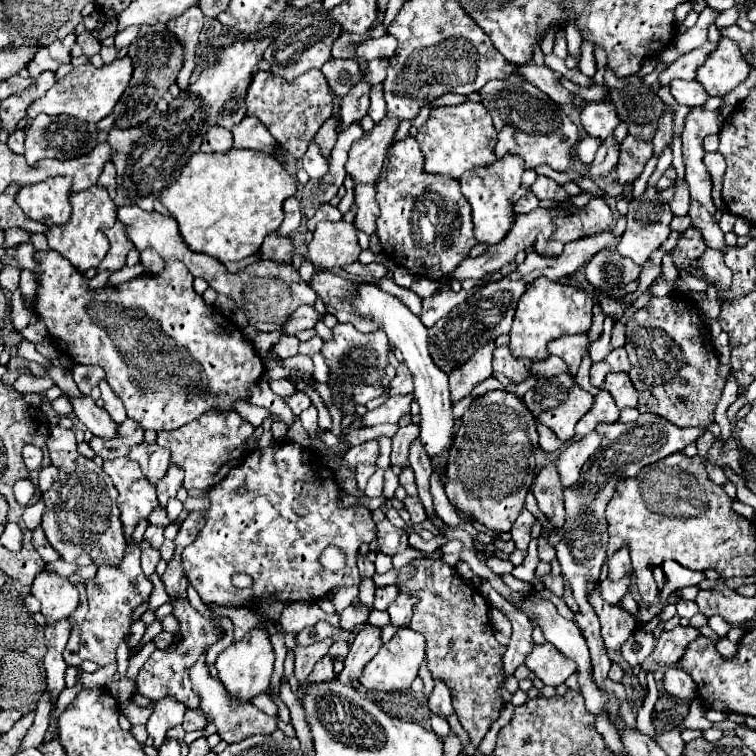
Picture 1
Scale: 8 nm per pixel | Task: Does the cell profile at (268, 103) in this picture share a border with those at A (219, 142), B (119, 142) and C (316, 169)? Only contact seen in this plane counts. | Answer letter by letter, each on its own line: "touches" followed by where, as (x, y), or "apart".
A: apart
B: touches (246, 91)
C: touches (306, 151)

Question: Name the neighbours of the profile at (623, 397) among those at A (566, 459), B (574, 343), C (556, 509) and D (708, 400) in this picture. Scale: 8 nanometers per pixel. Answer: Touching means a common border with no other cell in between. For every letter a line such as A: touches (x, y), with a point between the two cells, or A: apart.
A: apart
B: apart
C: apart
D: touches (634, 388)

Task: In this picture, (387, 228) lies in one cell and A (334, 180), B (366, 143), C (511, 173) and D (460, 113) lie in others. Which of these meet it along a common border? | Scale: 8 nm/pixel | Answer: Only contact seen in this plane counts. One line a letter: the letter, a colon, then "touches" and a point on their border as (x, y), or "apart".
A: apart
B: touches (387, 153)
C: touches (471, 211)
D: touches (423, 164)

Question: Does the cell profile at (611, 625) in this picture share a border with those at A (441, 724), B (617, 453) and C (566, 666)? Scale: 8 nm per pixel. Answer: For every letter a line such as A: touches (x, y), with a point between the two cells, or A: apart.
A: apart
B: touches (598, 618)
C: apart

